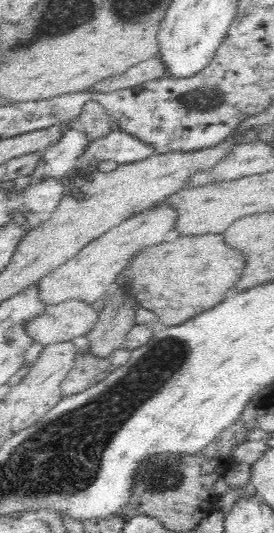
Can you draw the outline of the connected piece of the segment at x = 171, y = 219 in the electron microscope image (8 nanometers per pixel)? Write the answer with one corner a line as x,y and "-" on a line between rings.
166,202
159,203
153,210
147,209
141,213
126,218
121,224
88,242
73,258
64,262
59,268
52,270
38,282
39,300
43,304
56,305
66,300
81,300
92,304
103,298
117,274
128,262
144,248
159,244
165,240
165,234
173,229
177,222
178,212

